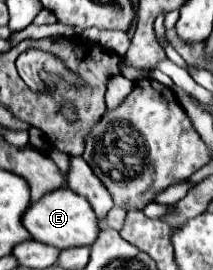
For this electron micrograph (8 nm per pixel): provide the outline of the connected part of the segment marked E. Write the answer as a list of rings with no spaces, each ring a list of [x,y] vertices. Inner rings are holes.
[[[63,185],[61,189],[55,189],[53,193],[45,193],[41,201],[35,201],[29,205],[29,209],[23,213],[23,227],[31,233],[35,241],[53,245],[57,249],[67,249],[67,247],[79,247],[79,245],[91,245],[97,235],[97,217],[85,197],[79,193],[73,193]]]

